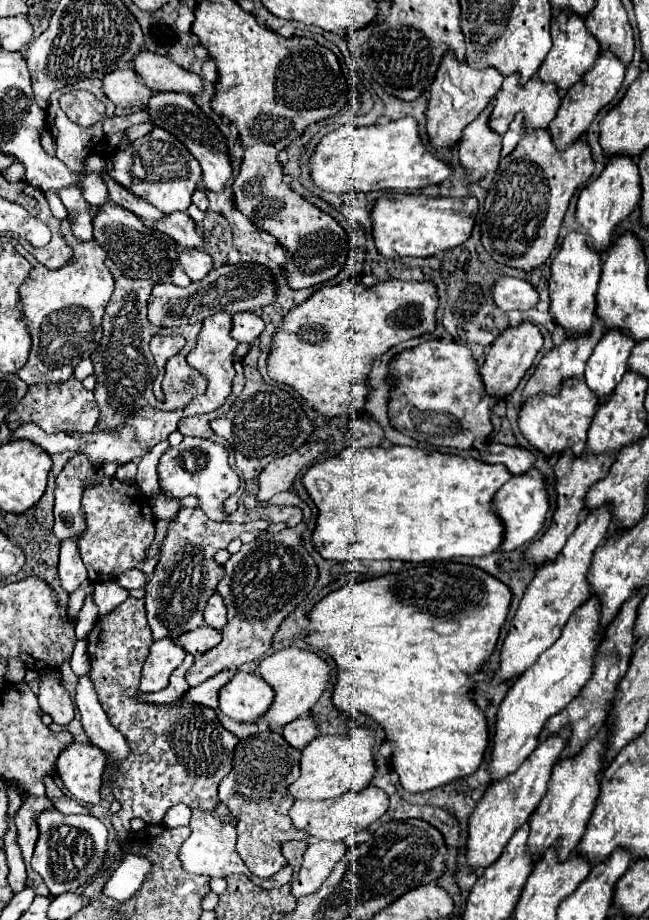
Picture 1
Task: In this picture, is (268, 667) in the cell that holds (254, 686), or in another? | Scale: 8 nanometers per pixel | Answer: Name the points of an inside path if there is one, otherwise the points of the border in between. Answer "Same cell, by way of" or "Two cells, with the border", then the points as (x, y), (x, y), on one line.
Two cells, with the border (257, 673), (274, 692), (274, 698), (269, 709), (266, 709), (266, 712), (262, 713), (261, 717), (258, 717), (257, 722)

